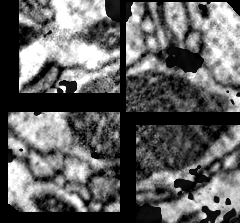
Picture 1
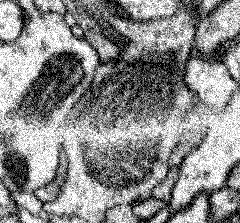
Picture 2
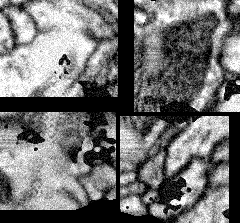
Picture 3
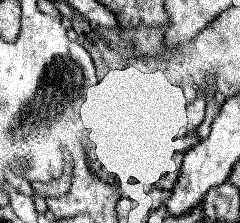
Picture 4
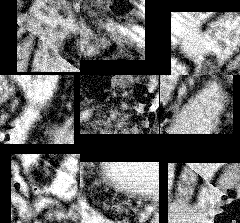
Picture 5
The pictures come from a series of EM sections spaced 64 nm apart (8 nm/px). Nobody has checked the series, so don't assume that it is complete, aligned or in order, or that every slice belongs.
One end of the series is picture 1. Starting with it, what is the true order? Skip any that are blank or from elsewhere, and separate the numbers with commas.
1, 3, 2, 4, 5

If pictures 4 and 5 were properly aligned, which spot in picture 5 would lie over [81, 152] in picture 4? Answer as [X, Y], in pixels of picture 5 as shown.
[84, 182]

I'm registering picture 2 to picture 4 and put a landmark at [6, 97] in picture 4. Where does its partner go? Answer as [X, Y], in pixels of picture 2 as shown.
[8, 92]

